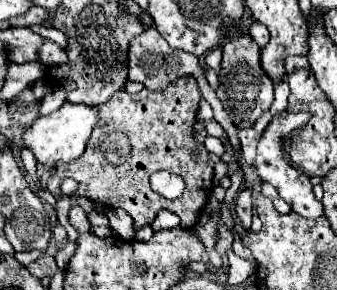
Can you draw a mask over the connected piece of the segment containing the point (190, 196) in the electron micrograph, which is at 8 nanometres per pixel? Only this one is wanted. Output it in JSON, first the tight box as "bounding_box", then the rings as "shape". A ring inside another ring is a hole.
{"bounding_box":[47,78,214,230],"shape":[[[179,78],[161,92],[141,90],[139,96],[119,92],[111,102],[105,102],[97,108],[99,114],[99,130],[115,130],[115,134],[127,136],[131,146],[131,154],[127,154],[127,162],[123,166],[111,166],[111,162],[103,162],[103,156],[95,156],[95,150],[87,146],[83,156],[65,166],[57,164],[55,174],[47,180],[47,190],[55,196],[55,200],[63,198],[61,182],[65,178],[77,180],[77,190],[73,196],[83,196],[91,202],[99,202],[105,208],[123,208],[133,218],[133,228],[139,230],[151,224],[159,210],[169,210],[181,218],[181,228],[191,230],[197,224],[199,214],[207,206],[214,181],[214,163],[209,160],[209,152],[201,142],[193,138],[193,124],[197,122],[197,104],[201,100],[195,78]],[[197,150],[197,162],[191,154]],[[157,170],[169,170],[179,174],[185,180],[185,194],[177,200],[167,200],[161,194],[153,192],[149,186],[149,176]]]}

